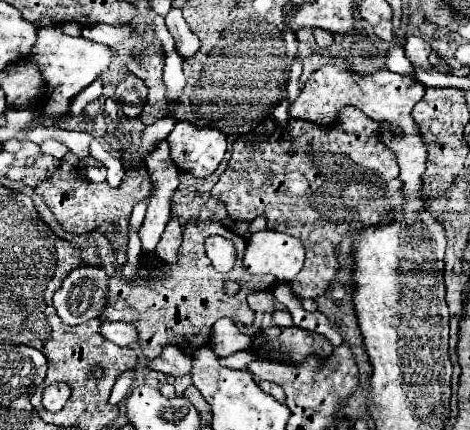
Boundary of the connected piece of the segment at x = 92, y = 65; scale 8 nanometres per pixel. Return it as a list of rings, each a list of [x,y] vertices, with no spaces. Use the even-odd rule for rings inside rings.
[[[41,27],[37,35],[37,43],[31,51],[31,57],[39,63],[43,77],[45,77],[45,97],[43,97],[43,109],[41,109],[41,123],[43,125],[53,125],[57,117],[61,117],[75,93],[79,89],[85,89],[89,83],[93,83],[97,77],[101,77],[117,51],[109,45],[89,41],[85,37],[69,37],[61,31],[61,27]]]

